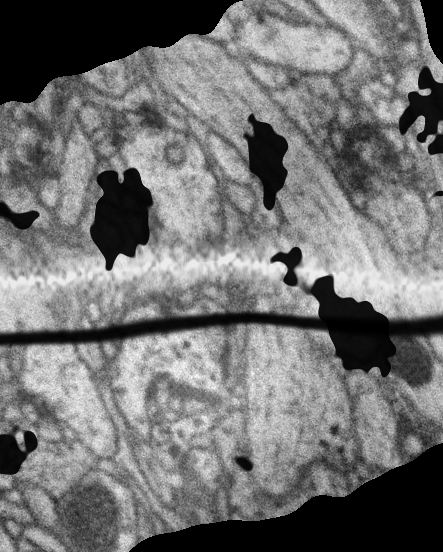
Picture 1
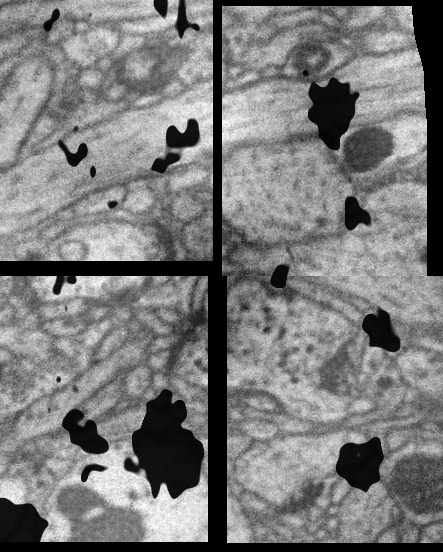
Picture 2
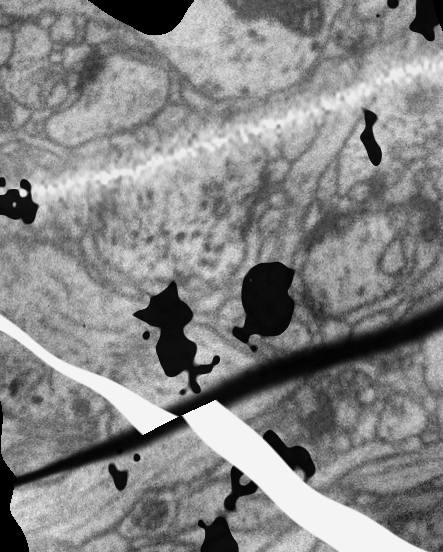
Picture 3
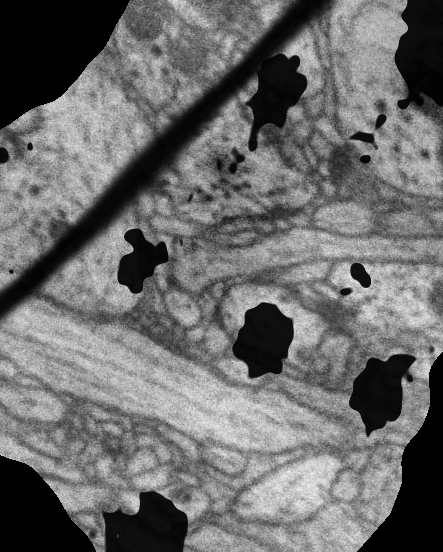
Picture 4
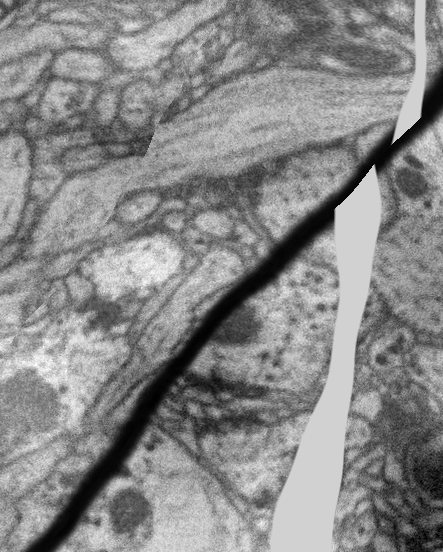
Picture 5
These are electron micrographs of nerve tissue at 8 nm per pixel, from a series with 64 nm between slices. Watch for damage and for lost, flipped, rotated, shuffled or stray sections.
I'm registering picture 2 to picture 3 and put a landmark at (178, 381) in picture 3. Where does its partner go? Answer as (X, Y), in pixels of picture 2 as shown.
(295, 210)

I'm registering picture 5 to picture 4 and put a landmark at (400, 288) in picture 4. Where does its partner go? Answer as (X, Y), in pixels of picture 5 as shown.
(72, 380)

